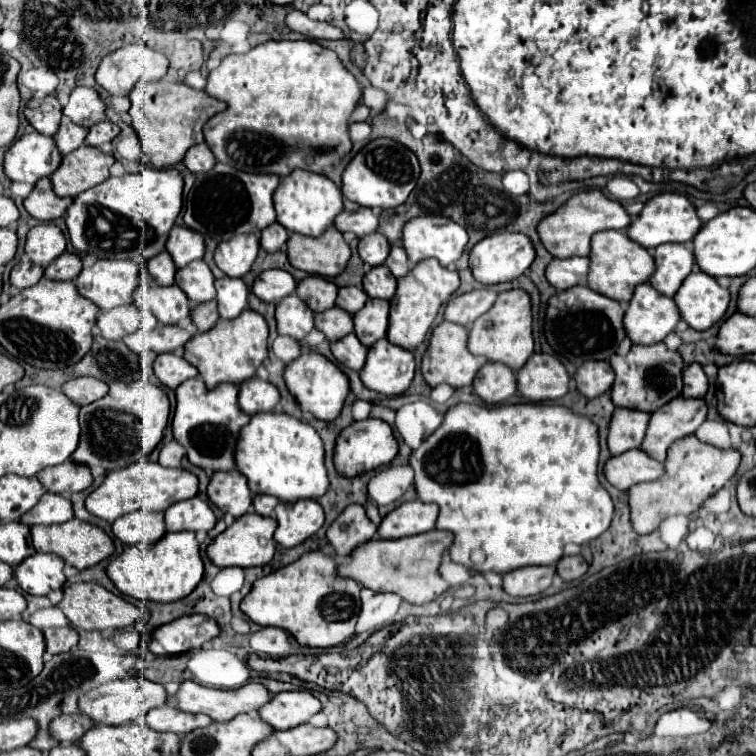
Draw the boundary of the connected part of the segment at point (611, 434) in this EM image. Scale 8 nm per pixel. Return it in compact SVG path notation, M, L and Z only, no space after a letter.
M614 409L610 425L608 425L608 449L610 455L620 455L628 449L640 447L650 415L644 411L630 411L630 409Z

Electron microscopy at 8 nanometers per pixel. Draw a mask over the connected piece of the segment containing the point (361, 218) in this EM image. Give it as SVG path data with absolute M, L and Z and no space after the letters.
M358 207L354 211L342 211L338 215L338 219L334 221L334 227L340 233L352 231L356 237L364 237L368 233L374 233L378 227L378 217L374 215L372 209L366 207Z

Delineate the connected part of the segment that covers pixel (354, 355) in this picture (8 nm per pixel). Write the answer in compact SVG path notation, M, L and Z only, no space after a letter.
M354 333L344 335L342 341L330 343L330 349L332 349L332 355L336 357L336 361L340 361L342 365L346 365L354 371L360 371L366 363L368 349L358 341L358 337Z

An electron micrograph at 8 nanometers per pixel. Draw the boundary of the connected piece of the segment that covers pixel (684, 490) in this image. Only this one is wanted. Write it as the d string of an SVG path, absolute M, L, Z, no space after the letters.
M694 435L686 439L678 439L670 445L668 457L664 461L666 475L662 479L640 483L630 487L628 499L630 499L630 523L632 529L638 535L648 535L658 529L662 519L672 515L690 515L696 513L698 507L712 497L718 489L722 489L728 479L736 473L740 463L740 453L730 449L722 451L718 447L712 447L708 443L698 441Z

